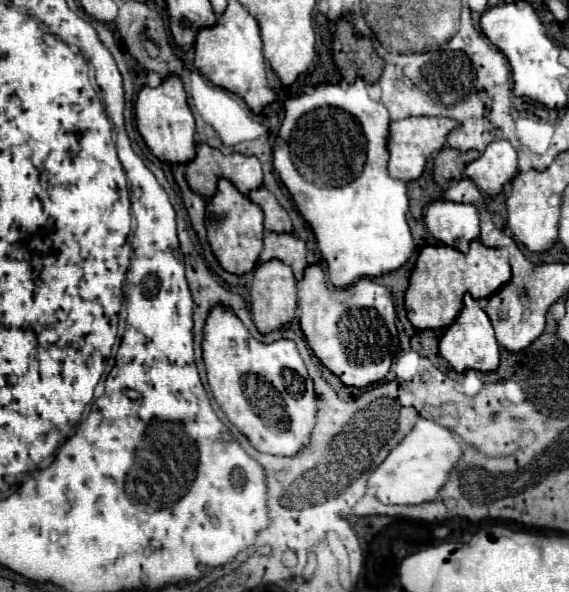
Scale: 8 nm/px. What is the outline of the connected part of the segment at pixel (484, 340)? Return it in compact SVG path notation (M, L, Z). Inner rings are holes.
M465 295L463 303L465 303L463 311L447 327L445 335L441 337L439 353L459 373L467 371L467 369L475 369L475 371L481 371L481 373L497 371L497 367L499 367L499 343L497 343L497 339L493 335L493 325L491 325L485 309L481 307L481 303L477 299L473 299L471 295Z

